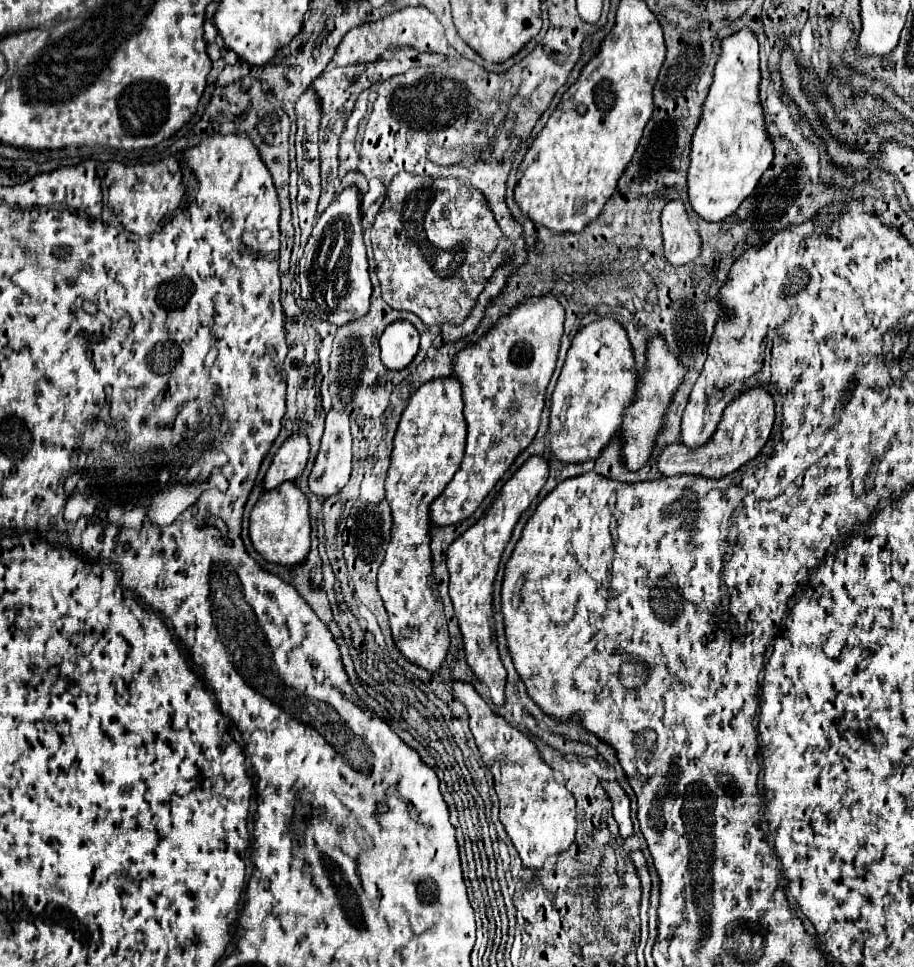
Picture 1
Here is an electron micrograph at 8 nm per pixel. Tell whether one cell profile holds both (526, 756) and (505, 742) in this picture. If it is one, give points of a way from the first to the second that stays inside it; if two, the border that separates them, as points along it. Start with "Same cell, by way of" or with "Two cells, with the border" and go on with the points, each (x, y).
Same cell, by way of (510, 753)

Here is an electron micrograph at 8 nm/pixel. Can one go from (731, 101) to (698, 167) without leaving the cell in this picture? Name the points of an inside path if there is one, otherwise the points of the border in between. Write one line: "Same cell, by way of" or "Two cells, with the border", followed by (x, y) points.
Same cell, by way of (708, 163)

